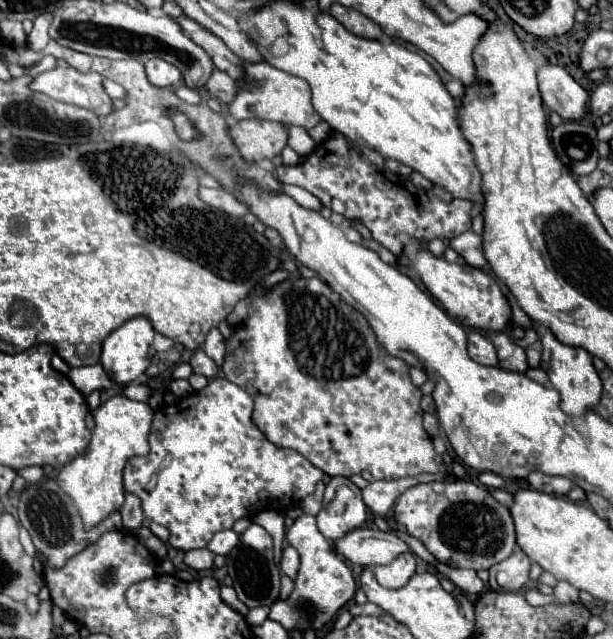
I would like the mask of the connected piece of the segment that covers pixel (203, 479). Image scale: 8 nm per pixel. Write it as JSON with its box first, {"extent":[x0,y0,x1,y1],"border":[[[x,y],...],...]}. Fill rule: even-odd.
{"extent":[124,378,324,552],"border":[[[214,378],[204,390],[184,398],[176,412],[172,412],[172,408],[164,412],[158,410],[150,432],[148,456],[134,456],[126,462],[124,490],[142,500],[144,516],[150,522],[162,524],[170,530],[170,546],[184,552],[206,548],[216,532],[232,528],[238,518],[252,518],[258,511],[275,508],[279,501],[280,511],[289,510],[312,494],[322,480],[324,472],[312,466],[302,454],[278,448],[266,440],[250,418],[252,408],[252,398],[240,386],[226,378]],[[156,430],[162,432],[162,440],[156,436]]]}

